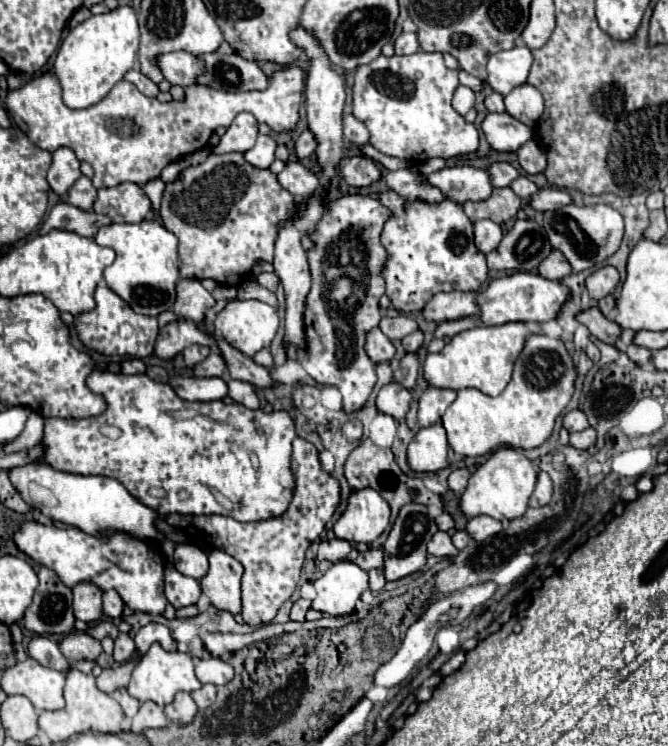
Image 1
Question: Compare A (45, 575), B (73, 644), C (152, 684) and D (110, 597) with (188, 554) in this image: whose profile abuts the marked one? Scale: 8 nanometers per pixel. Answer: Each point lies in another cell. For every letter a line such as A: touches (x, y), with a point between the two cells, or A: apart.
A: apart
B: apart
C: apart
D: apart

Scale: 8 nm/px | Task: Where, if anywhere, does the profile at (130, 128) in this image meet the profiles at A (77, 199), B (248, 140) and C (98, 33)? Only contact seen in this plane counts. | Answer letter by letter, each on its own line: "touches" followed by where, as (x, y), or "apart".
A: touches (93, 184)
B: touches (240, 113)
C: touches (84, 107)

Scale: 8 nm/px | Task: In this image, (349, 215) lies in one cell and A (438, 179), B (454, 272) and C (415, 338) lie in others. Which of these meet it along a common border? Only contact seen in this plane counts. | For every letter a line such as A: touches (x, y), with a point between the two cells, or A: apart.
A: apart
B: touches (383, 244)
C: apart

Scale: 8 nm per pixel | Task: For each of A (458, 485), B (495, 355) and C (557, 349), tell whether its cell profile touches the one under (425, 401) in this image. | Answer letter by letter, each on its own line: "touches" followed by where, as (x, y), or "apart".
A: apart
B: touches (442, 388)
C: touches (448, 405)

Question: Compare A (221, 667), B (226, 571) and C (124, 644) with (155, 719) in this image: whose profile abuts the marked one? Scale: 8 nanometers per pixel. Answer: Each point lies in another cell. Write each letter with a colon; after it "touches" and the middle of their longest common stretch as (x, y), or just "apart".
A: apart
B: apart
C: apart

